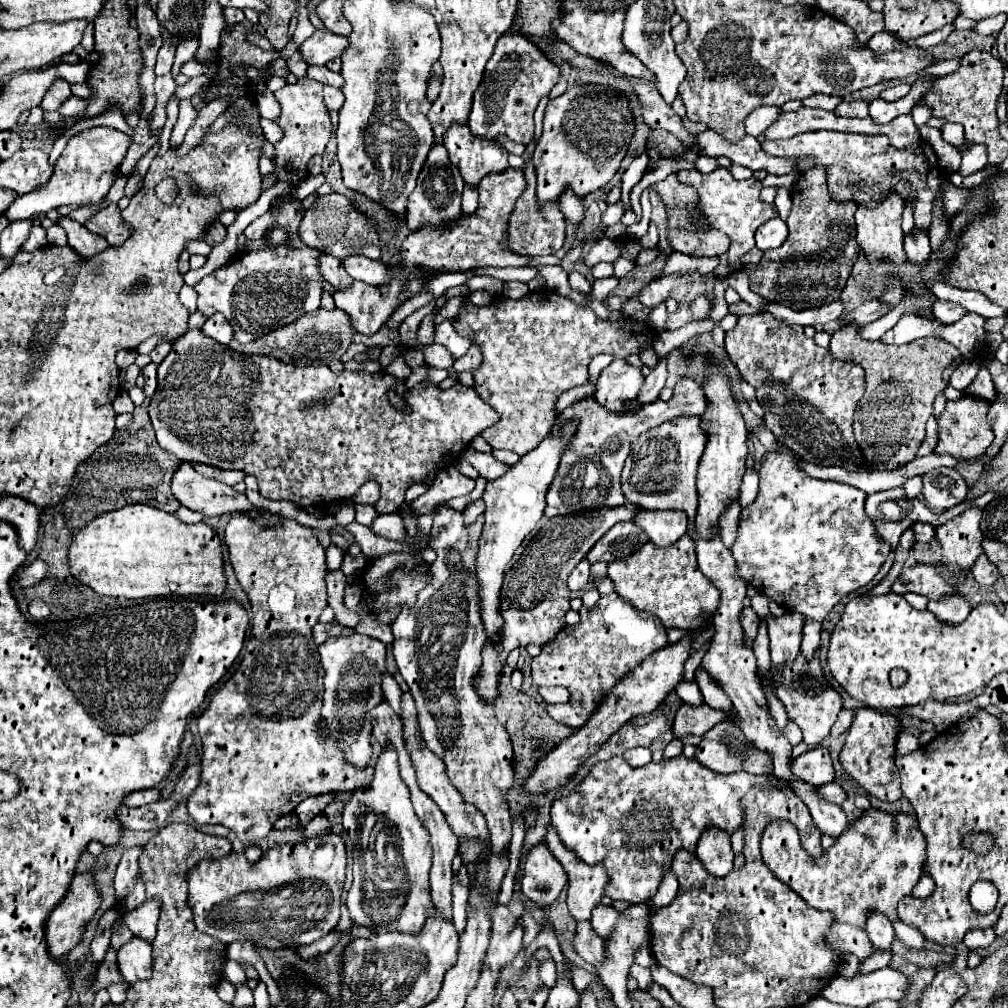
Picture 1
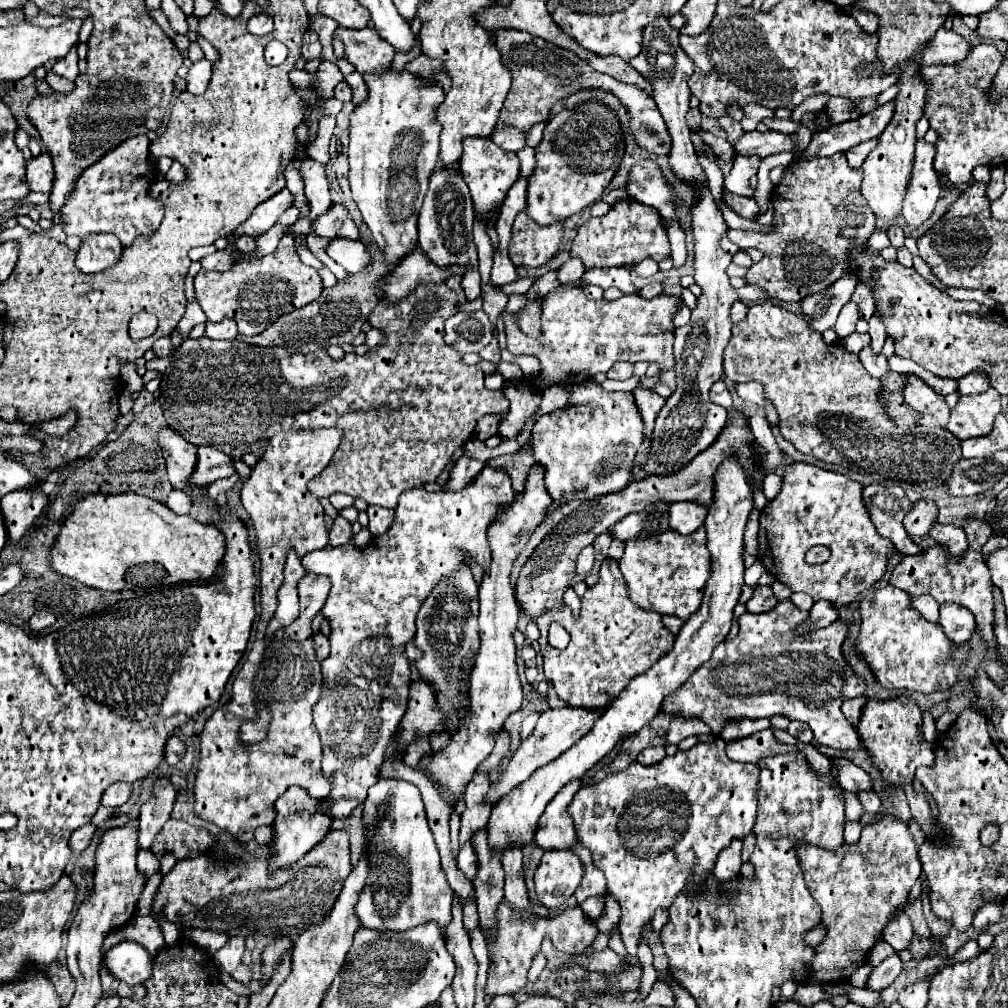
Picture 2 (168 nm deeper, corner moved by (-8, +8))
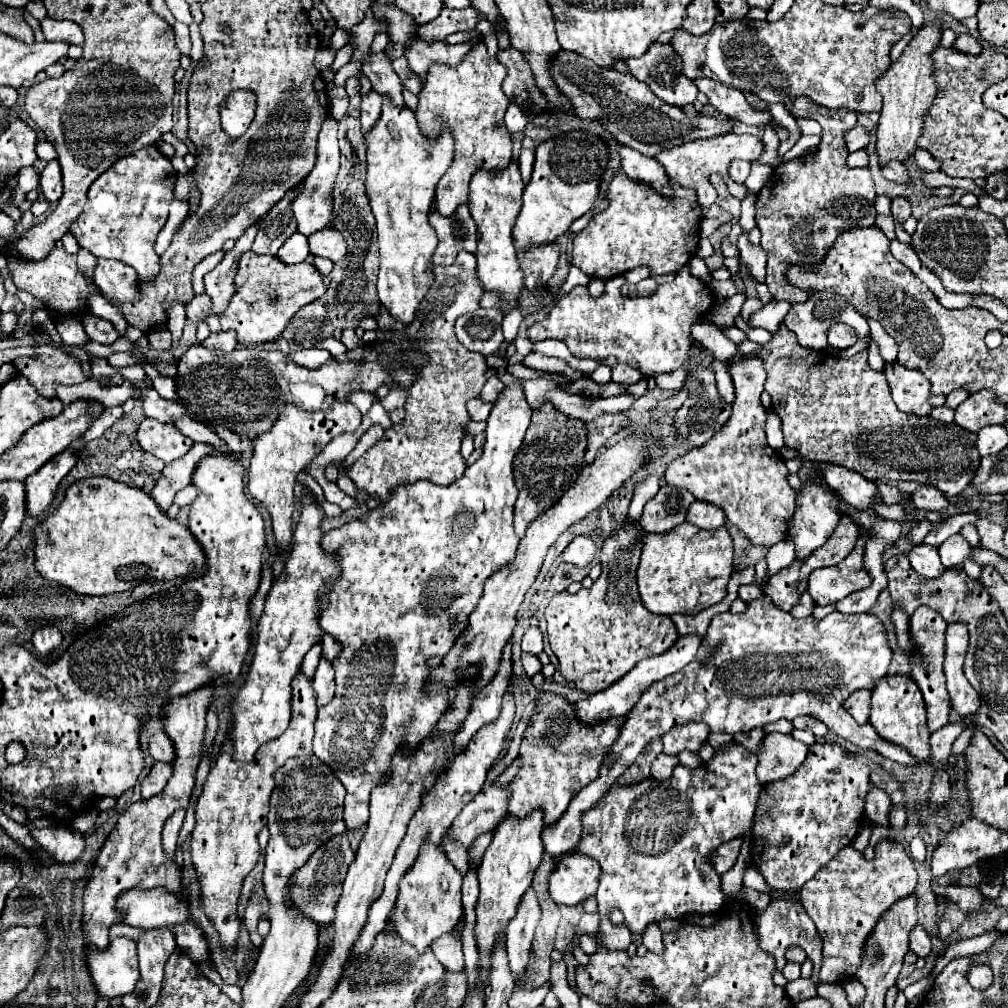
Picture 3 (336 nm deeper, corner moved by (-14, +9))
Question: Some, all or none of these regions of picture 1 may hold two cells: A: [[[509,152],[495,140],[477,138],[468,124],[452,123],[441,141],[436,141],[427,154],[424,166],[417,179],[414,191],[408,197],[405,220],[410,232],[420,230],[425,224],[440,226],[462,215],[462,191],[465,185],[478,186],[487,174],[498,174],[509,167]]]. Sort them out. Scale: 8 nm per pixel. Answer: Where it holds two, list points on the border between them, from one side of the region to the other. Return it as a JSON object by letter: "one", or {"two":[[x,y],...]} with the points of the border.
{"A":{"two":[[441,141],[447,151],[449,161],[460,171],[461,179],[465,184]]}}

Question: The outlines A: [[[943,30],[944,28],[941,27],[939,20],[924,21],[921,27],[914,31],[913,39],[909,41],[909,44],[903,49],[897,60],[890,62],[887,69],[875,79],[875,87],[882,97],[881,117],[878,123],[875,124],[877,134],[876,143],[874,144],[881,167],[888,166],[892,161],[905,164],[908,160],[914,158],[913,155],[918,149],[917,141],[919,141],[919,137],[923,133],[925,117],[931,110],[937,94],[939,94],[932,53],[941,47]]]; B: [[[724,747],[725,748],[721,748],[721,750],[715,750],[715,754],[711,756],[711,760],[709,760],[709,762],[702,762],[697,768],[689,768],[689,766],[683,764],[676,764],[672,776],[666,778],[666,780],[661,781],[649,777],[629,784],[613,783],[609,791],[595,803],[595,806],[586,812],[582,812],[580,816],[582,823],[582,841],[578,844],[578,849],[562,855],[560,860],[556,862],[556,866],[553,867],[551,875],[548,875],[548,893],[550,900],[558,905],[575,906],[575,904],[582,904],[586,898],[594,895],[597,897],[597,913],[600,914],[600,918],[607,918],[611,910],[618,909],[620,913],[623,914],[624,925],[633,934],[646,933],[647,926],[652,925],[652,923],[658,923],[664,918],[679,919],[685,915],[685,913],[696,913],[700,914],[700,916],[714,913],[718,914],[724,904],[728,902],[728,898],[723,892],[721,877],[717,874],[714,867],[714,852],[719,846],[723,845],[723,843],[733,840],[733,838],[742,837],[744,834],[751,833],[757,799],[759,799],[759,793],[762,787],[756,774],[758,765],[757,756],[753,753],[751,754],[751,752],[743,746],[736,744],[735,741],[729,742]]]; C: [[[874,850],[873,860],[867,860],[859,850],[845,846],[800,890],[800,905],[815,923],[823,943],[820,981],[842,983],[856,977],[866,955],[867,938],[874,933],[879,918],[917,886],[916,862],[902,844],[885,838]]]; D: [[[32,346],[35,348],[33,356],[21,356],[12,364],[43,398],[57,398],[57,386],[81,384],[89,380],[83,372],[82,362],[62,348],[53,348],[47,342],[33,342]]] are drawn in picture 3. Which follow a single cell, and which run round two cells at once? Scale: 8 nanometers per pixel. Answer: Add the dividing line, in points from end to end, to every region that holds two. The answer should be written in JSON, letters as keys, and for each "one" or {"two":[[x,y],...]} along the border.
{"A":"one","B":{"two":[[575,851],[590,856],[598,864],[600,873],[594,895]]},"C":"one","D":"one"}

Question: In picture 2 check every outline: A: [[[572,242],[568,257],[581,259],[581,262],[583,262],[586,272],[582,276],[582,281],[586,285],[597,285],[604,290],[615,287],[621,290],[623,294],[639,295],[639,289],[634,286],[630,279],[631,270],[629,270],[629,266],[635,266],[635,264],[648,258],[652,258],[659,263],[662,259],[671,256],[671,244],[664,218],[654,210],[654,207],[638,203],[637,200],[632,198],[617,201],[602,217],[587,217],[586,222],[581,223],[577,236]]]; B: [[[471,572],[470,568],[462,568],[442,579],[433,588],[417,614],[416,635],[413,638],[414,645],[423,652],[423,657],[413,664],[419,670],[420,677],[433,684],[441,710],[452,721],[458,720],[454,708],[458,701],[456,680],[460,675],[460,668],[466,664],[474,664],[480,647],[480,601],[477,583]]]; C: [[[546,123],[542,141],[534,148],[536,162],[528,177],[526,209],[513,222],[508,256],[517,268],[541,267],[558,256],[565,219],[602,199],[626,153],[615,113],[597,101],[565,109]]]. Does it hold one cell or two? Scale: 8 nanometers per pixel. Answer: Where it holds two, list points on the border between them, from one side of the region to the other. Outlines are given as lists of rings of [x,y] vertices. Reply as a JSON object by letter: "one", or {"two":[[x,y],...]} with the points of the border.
{"A":{"two":[[627,268],[625,266],[612,266],[594,267],[586,270]]},"B":"one","C":{"two":[[524,209],[524,212],[530,218],[541,225],[547,225],[552,222],[564,223]]}}

